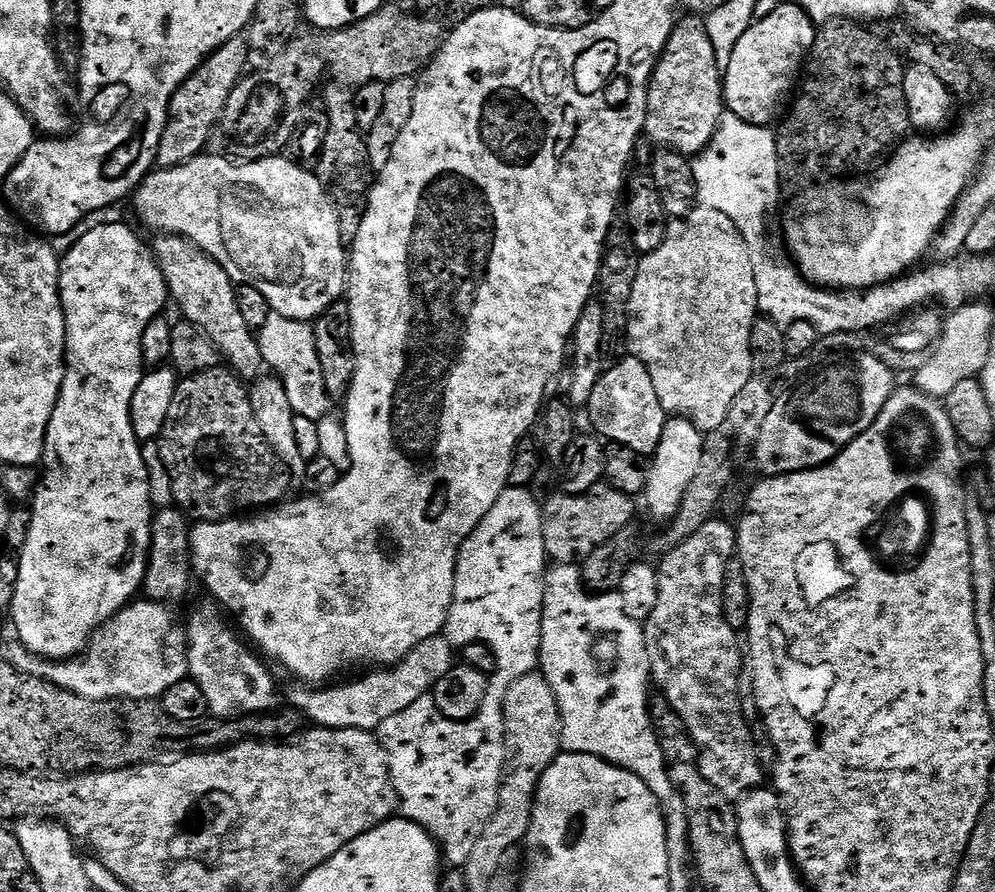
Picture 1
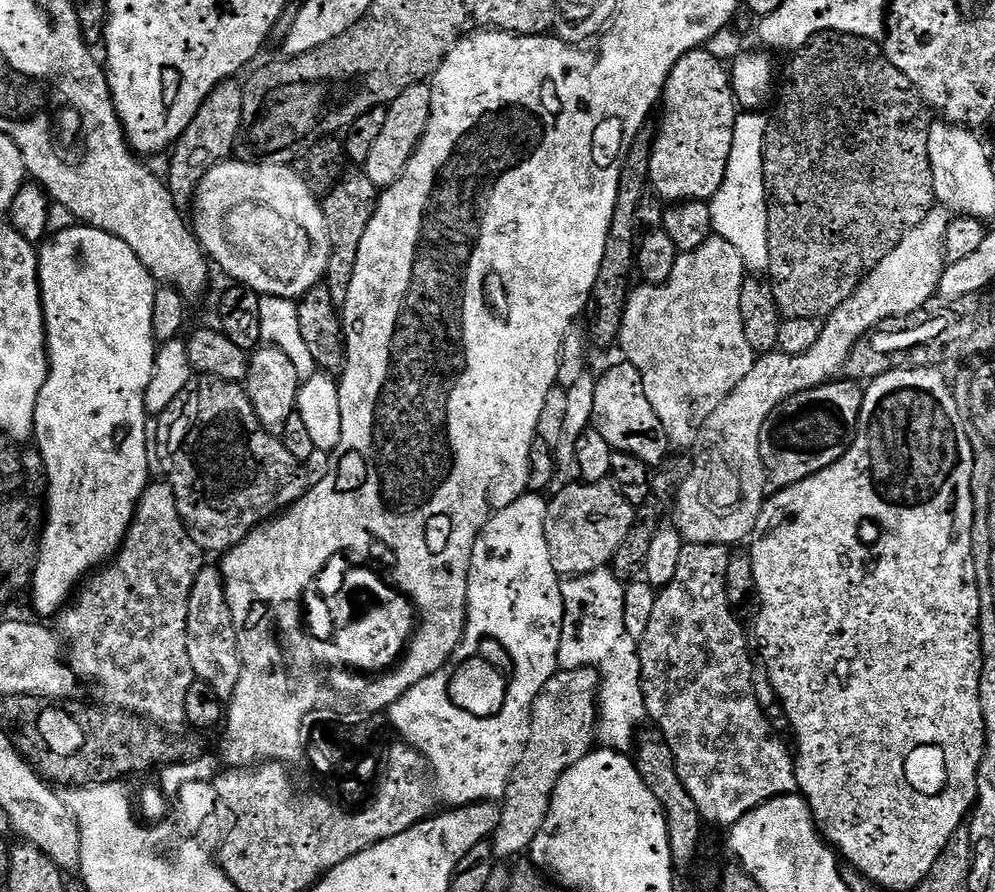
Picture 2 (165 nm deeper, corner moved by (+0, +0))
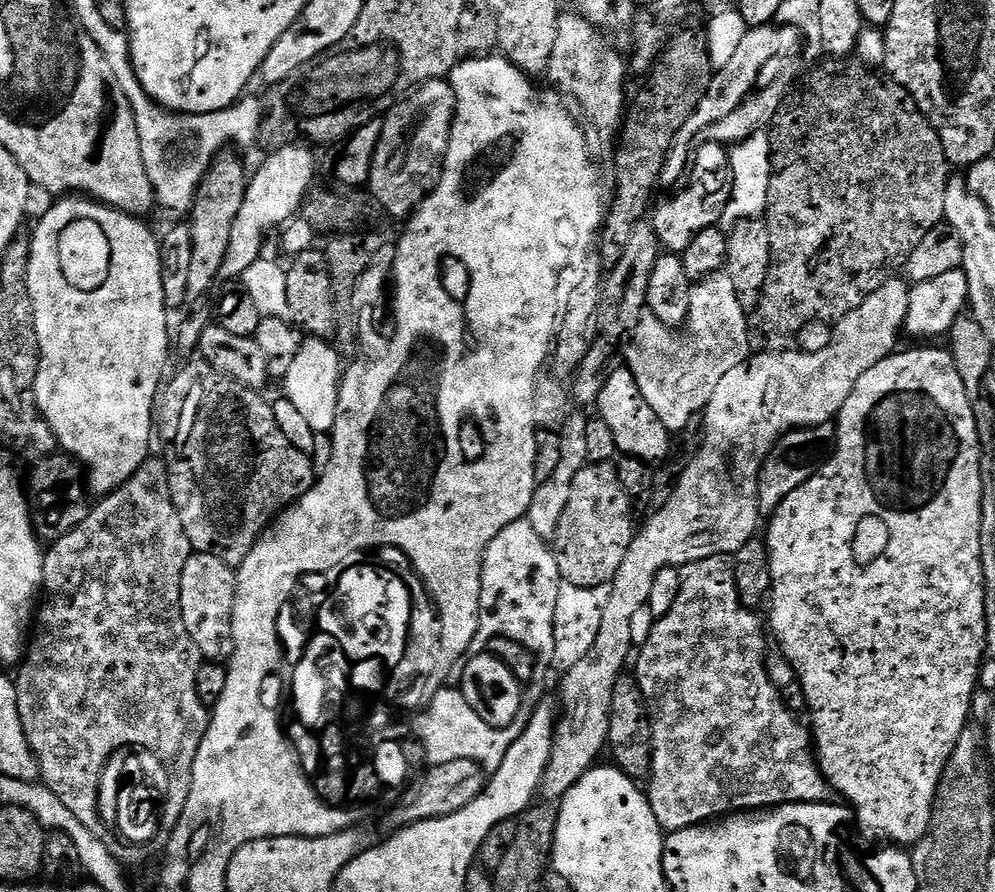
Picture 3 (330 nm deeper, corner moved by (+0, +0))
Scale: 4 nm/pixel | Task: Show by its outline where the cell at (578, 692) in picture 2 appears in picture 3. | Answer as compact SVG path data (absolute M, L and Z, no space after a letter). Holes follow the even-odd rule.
M903 279L888 280L858 310L846 314L835 321L832 329L832 343L817 353L806 353L799 350L763 350L749 355L742 366L734 366L722 382L718 382L718 390L714 390L714 398L710 398L708 407L702 413L704 428L700 451L688 463L688 467L679 473L680 481L672 492L672 497L651 513L648 525L637 531L630 542L630 550L626 550L626 558L622 558L622 566L618 566L618 574L610 585L612 593L606 602L606 610L602 610L602 626L598 626L598 638L594 638L594 646L582 662L563 673L564 681L560 684L559 707L562 715L556 725L556 736L552 739L550 766L546 766L544 781L540 784L539 795L545 801L559 802L564 795L586 773L597 767L600 755L605 755L610 734L610 702L614 698L614 686L621 676L625 675L634 645L630 638L630 618L634 618L634 610L642 607L642 586L652 583L660 570L667 568L683 568L685 564L693 564L702 558L711 556L731 557L746 542L757 535L756 527L762 524L760 514L760 471L764 469L764 461L772 454L772 448L780 437L793 428L813 428L819 424L835 421L840 415L840 408L850 398L856 388L858 378L866 374L878 362L897 351L896 339L902 336L906 310L910 306L910 288Z

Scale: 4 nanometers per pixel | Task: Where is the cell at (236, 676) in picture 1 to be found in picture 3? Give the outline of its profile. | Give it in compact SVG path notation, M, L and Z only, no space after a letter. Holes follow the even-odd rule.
M193 552L188 557L182 570L182 622L186 622L186 630L190 638L194 638L194 646L198 646L201 657L208 662L231 661L236 647L234 646L234 602L236 601L236 574L233 565L222 562L210 554Z

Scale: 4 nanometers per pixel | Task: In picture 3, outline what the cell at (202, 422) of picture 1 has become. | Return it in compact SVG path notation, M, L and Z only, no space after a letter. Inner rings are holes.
M195 363L196 364L186 365L185 368L173 378L172 385L168 388L168 393L166 393L167 388L163 393L162 407L158 412L158 429L161 438L164 439L162 459L168 466L168 485L172 491L172 501L176 509L180 511L182 526L186 530L186 538L192 543L192 551L210 554L222 562L238 566L246 558L246 554L250 554L250 550L254 550L254 546L260 541L260 536L264 532L264 529L267 528L285 508L292 507L296 501L301 500L301 498L316 485L318 475L312 464L311 455L302 450L294 450L294 446L290 446L286 434L282 434L278 422L274 422L272 404L269 403L269 401L264 401L263 398L260 397L263 395L261 395L257 389L248 388L244 384L234 382L229 376L222 375L221 372L214 370L206 363Z

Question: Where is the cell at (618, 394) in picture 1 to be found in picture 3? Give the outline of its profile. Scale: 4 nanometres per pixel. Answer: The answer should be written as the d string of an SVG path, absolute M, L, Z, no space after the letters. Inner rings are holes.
M620 366L617 372L609 371L608 381L602 386L599 408L599 419L604 420L614 434L617 453L649 462L667 461L668 451L672 449L669 430L662 426L662 418L650 410L650 402L642 398L642 390L638 390L638 382L627 367Z

